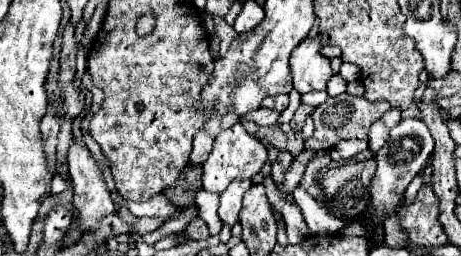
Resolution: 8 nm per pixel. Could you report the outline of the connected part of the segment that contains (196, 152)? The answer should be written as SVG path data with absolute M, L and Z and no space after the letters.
M204 130L196 132L194 136L194 146L192 146L192 152L190 152L190 164L192 166L198 166L198 164L204 164L210 150L212 150L212 144L214 144L214 138L208 136Z

